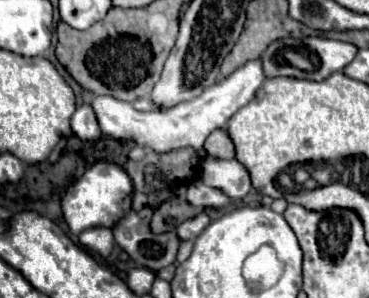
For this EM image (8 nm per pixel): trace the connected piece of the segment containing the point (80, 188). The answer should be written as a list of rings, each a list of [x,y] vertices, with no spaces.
[[[98,161],[94,163],[74,185],[70,185],[62,197],[62,211],[64,219],[74,235],[80,235],[82,231],[90,227],[108,227],[112,229],[128,211],[132,203],[132,179],[128,173],[112,163]]]

